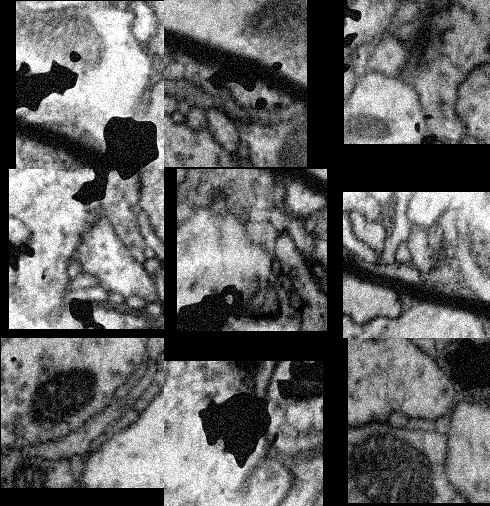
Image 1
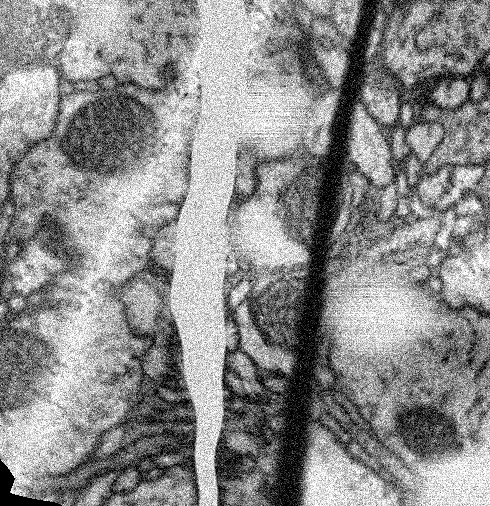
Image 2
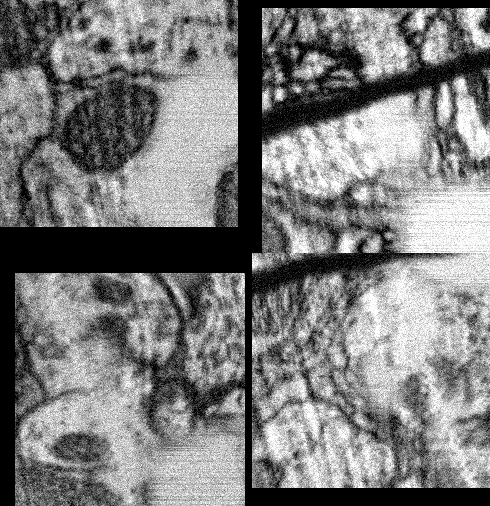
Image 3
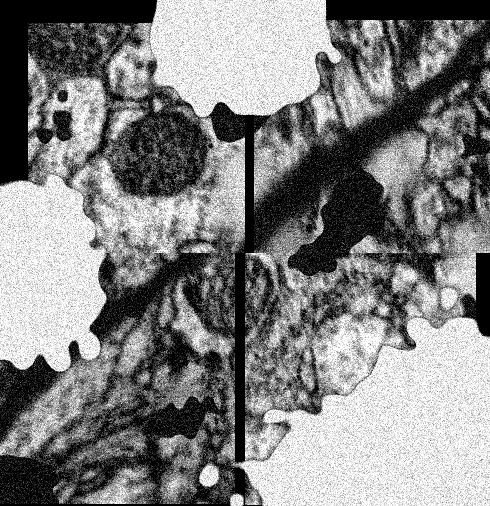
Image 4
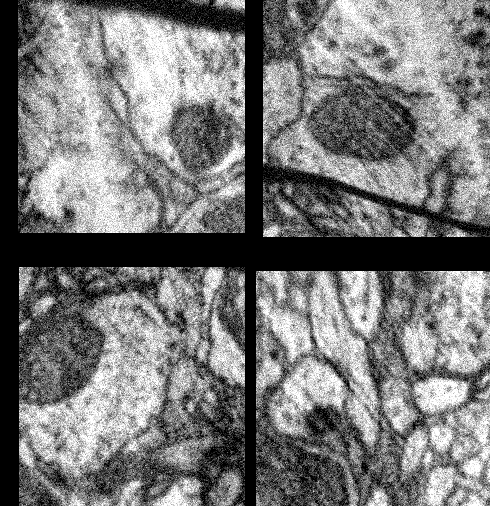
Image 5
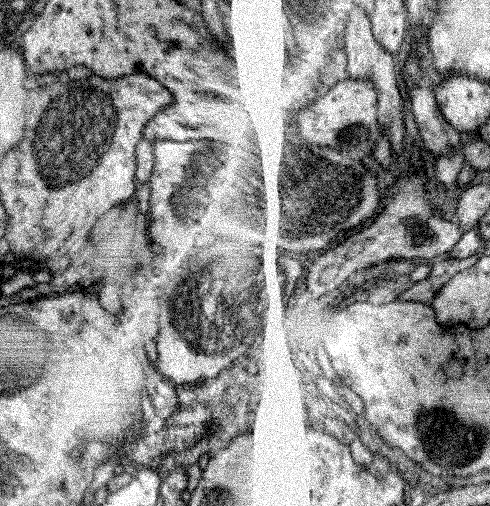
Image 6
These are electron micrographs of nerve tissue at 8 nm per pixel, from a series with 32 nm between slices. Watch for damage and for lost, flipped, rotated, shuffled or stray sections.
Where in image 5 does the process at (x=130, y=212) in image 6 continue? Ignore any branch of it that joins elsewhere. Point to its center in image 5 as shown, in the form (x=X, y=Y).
(x=415, y=229)

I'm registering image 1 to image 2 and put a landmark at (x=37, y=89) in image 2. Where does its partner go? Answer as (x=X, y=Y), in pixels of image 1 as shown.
(x=472, y=430)

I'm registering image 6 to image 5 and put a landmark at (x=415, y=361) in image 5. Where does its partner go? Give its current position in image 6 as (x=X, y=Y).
(x=436, y=64)

